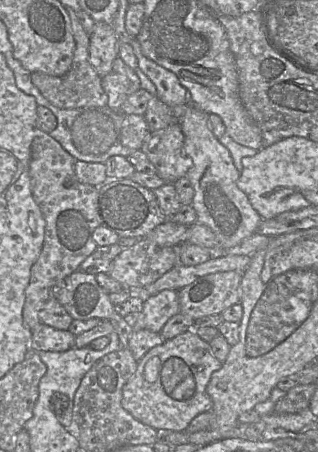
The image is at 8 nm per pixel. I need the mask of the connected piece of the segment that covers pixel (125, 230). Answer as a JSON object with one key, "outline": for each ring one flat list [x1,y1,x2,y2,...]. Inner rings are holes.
{"outline":[[130,178,108,179,99,187,98,202,101,225,110,228,119,237,144,238,168,219,161,211,154,191]]}

